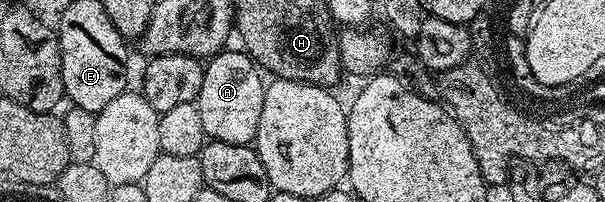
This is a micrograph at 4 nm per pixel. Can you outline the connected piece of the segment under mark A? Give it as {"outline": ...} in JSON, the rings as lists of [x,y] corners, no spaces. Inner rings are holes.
{"outline":[[[222,50],[217,53],[216,56],[212,57],[204,65],[205,73],[203,74],[203,86],[199,86],[199,94],[195,101],[197,109],[199,110],[199,118],[203,118],[203,130],[205,131],[206,137],[209,140],[218,140],[219,142],[231,142],[232,144],[248,144],[252,145],[257,139],[257,131],[259,130],[259,114],[263,114],[263,98],[265,97],[265,85],[266,81],[261,80],[263,77],[262,69],[254,63],[252,57],[248,52],[244,50],[238,50],[238,52],[229,52],[230,50]]]}

